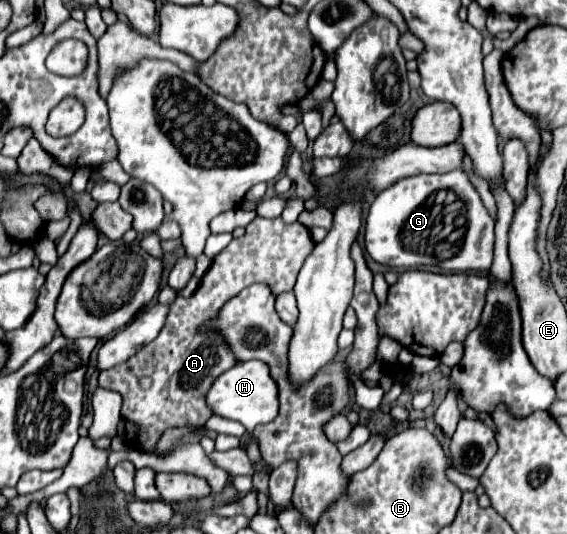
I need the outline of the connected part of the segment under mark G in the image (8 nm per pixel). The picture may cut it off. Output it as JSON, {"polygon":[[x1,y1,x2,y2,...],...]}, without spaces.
{"polygon":[[449,171,443,175,415,175,405,177,383,189,373,201,367,225,365,225,365,249,383,265,397,269,413,269,419,265,437,265,445,271,479,271,489,269,493,261,493,225,489,211,485,209,475,185,465,171]]}

